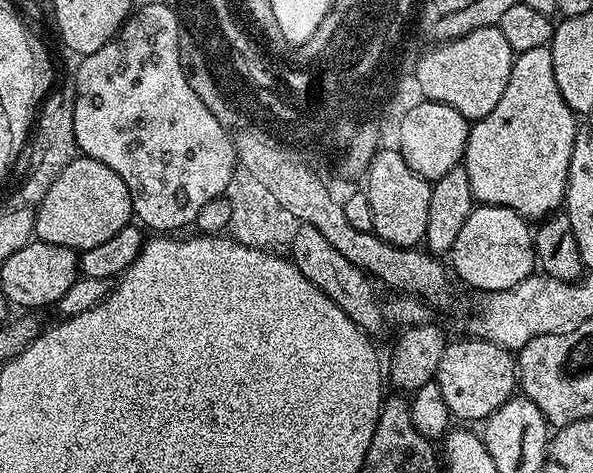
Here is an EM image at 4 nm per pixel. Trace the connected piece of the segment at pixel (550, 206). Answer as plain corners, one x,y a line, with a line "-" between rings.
543,45
515,54
506,91
502,91
502,99
498,99
498,104
494,111
490,111
490,115
486,115
480,121
471,122
468,130
468,142
464,148
462,164
466,173
470,175
470,191
473,198
482,205
513,209
532,223
552,216
566,201
570,159
577,132
577,114
573,113
566,99
562,99
562,91
558,91
558,79
554,79
551,48

